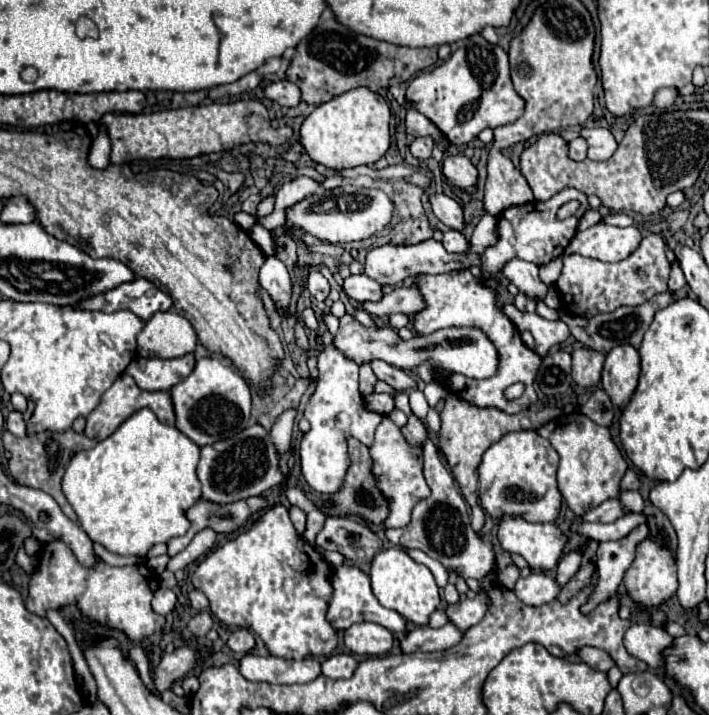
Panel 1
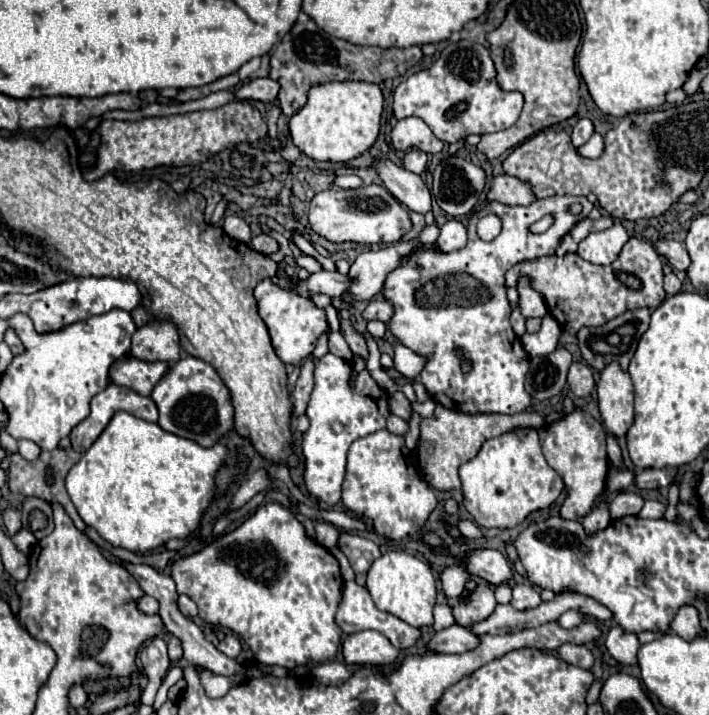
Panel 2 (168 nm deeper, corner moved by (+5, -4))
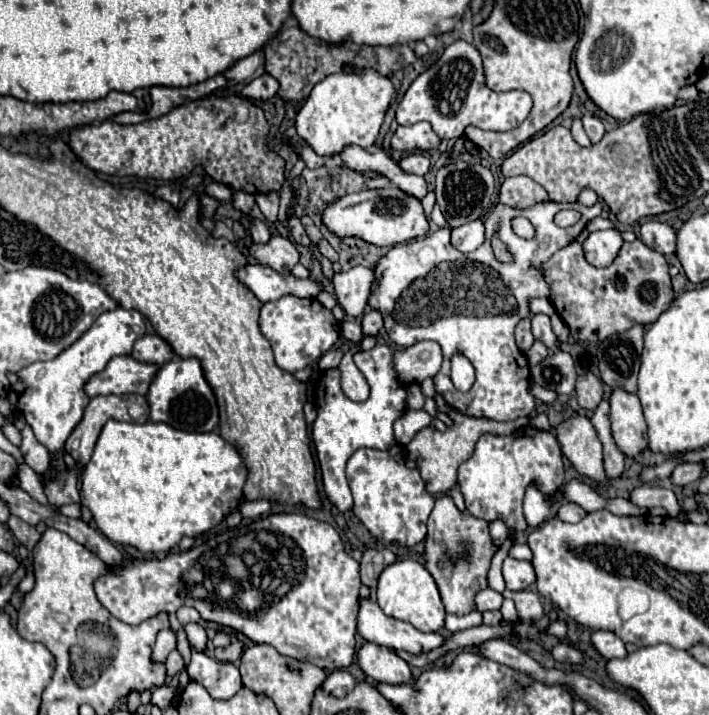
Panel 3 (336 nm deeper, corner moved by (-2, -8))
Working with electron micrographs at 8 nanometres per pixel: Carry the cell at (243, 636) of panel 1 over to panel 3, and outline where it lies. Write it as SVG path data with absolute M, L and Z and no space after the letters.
M234 640L226 648L214 648L214 658L220 660L220 662L232 662L232 664L236 664L240 660L240 656L242 656L242 650L244 650L242 642Z

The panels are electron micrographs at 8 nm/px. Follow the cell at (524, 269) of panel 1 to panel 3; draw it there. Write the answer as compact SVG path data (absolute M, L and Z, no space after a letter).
M534 314L532 316L532 334L536 340L540 340L548 350L556 352L560 350L560 342L556 334L550 328L550 318L546 314Z

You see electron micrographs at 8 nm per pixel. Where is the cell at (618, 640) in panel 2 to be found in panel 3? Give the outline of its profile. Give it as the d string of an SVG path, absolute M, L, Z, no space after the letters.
M596 630L590 634L590 640L594 644L594 648L604 656L604 658L624 658L628 652L624 648L624 642L612 634L612 632L604 632L604 630Z

